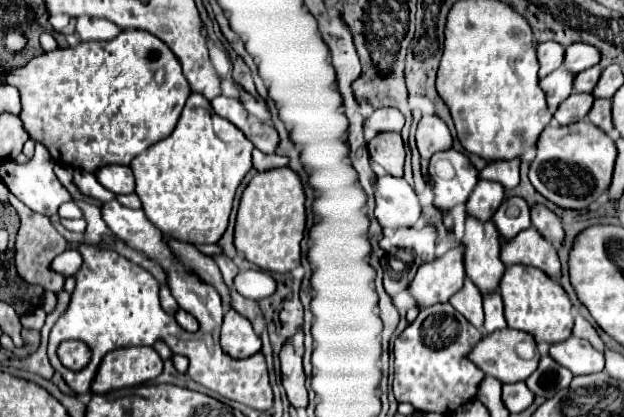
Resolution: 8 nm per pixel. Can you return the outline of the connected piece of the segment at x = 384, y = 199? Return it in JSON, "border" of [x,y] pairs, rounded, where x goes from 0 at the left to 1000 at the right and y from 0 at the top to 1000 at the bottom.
{"border":[[[614,420],[601,439],[601,525],[614,549],[662,544],[675,516],[665,458],[643,424]]]}

